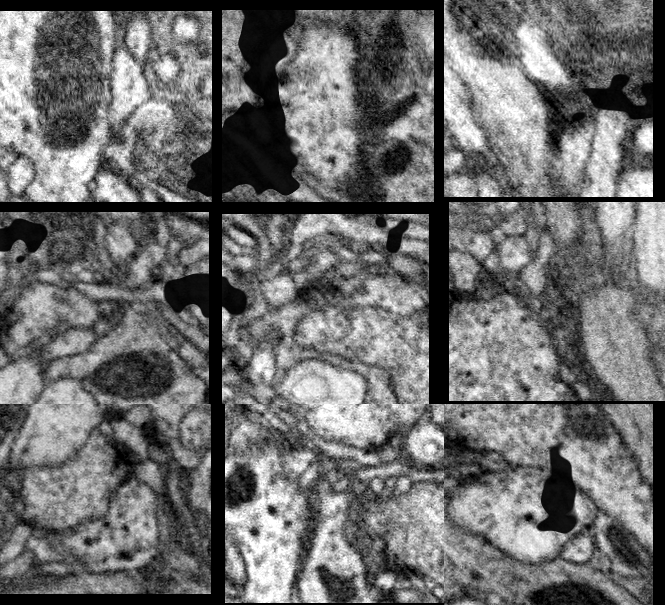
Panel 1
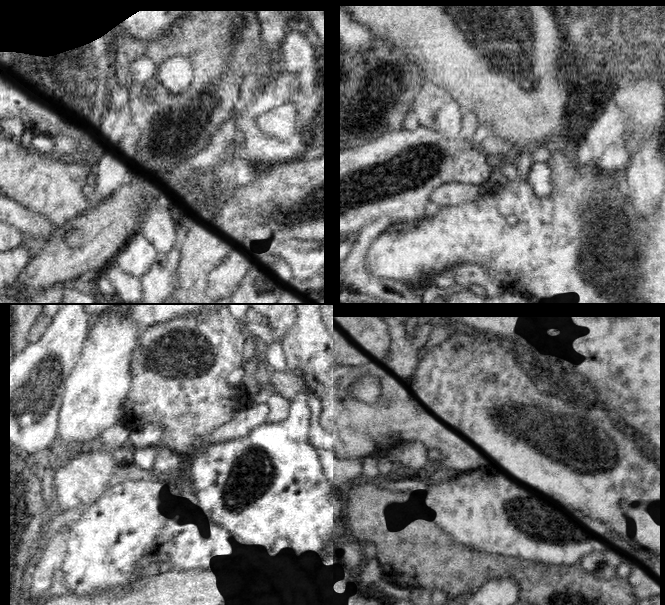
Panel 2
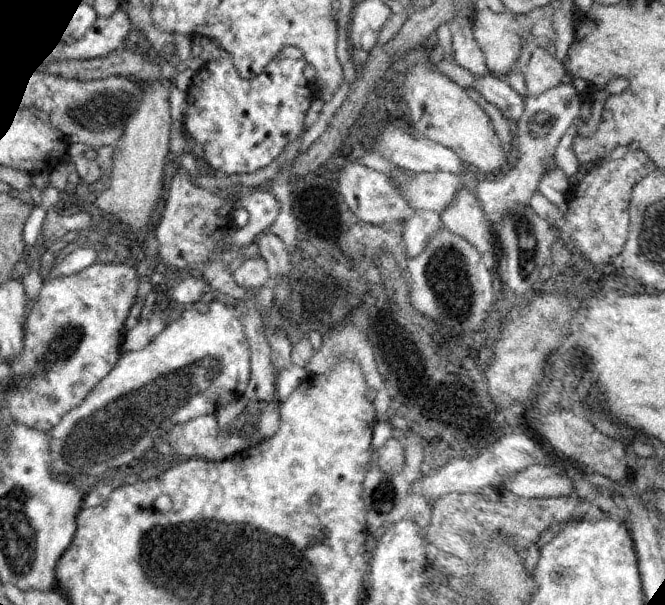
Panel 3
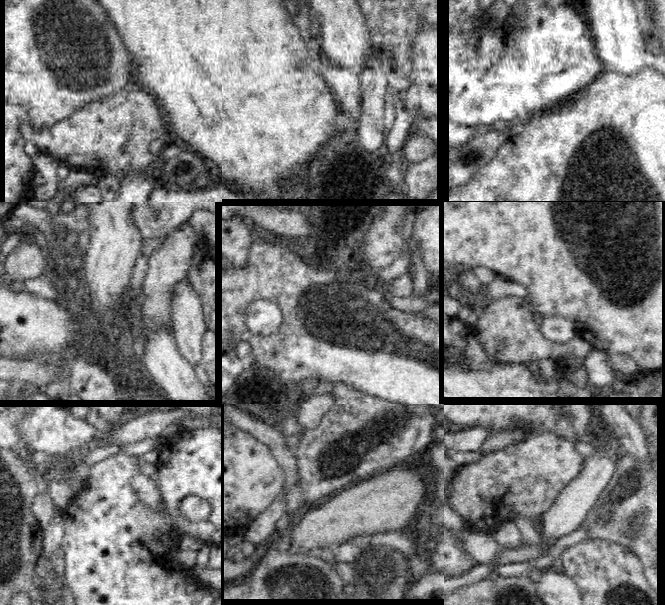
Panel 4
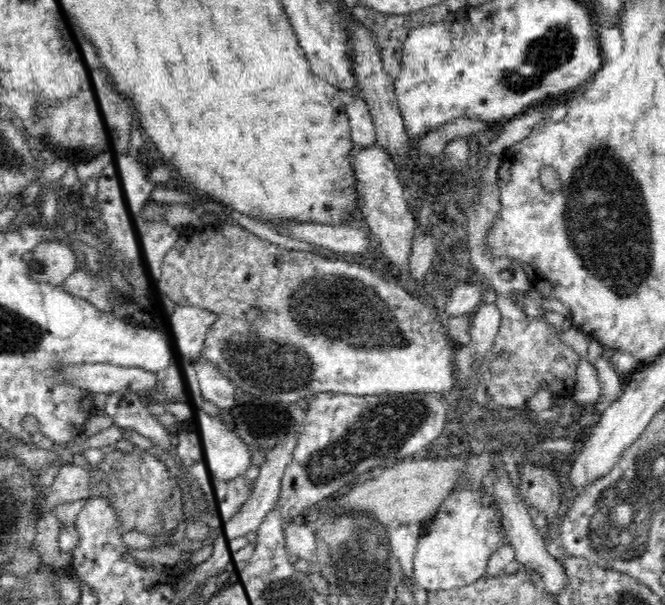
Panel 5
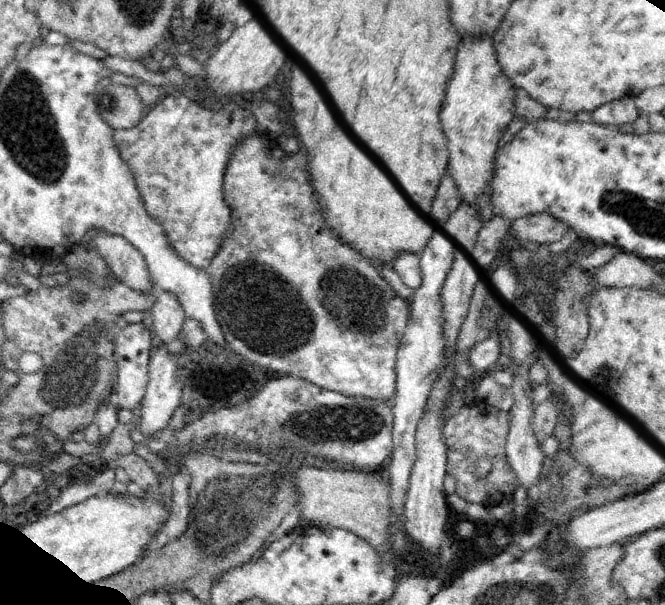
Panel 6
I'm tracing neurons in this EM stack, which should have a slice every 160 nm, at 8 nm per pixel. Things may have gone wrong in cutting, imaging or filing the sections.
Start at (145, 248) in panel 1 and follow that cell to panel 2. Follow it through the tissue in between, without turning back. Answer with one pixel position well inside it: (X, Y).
(157, 281)

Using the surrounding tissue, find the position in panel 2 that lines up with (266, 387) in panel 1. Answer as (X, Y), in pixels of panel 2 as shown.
(298, 368)

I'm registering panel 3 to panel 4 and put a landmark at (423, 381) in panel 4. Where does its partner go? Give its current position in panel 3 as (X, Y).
(215, 336)

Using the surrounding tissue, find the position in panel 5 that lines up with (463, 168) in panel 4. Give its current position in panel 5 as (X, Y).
(455, 170)

